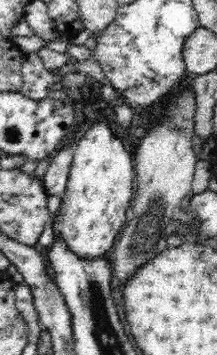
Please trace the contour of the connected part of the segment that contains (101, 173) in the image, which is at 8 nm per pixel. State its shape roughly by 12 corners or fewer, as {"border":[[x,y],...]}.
{"border":[[105,123],[76,144],[54,238],[85,262],[126,226],[133,162]]}

